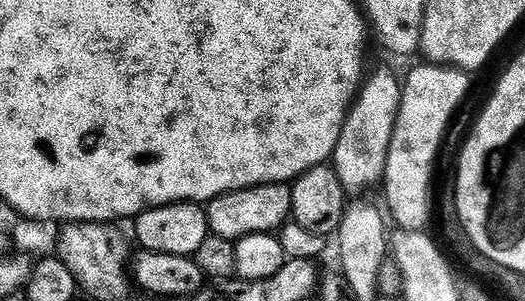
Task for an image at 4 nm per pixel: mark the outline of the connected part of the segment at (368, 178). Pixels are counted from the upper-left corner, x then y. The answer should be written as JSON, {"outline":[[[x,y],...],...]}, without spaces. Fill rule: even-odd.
{"outline":[[[379,71],[370,79],[371,76],[362,84],[355,102],[351,104],[333,156],[335,172],[348,193],[367,191],[382,184],[399,102],[403,96],[400,80],[395,80],[389,72]]]}

